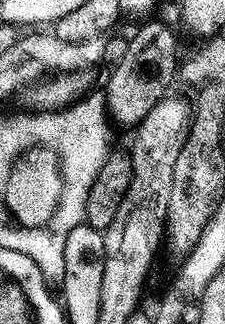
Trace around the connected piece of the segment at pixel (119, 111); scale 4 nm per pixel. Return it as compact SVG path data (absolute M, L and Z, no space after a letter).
M145 21L140 24L134 35L129 39L129 48L127 49L127 57L123 57L123 61L119 61L110 71L109 80L105 83L103 94L105 96L105 105L107 115L110 120L113 119L121 127L136 128L139 123L147 117L147 113L151 112L157 102L161 98L170 94L173 78L177 75L177 35L165 23L149 23Z

